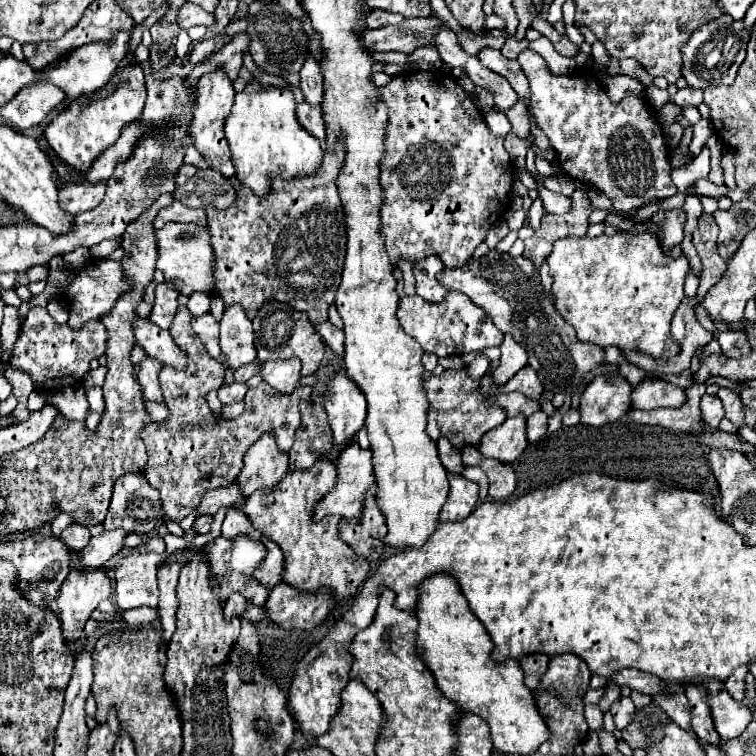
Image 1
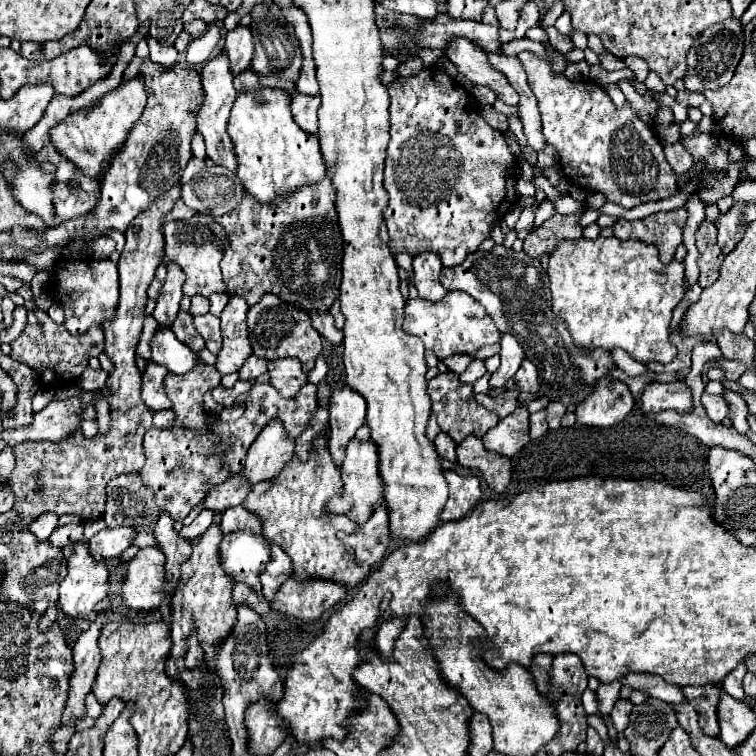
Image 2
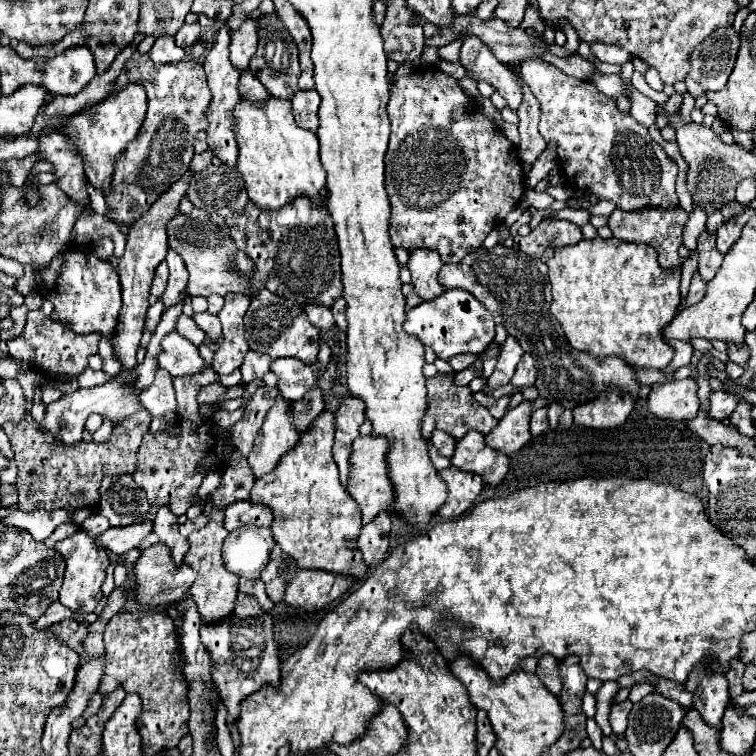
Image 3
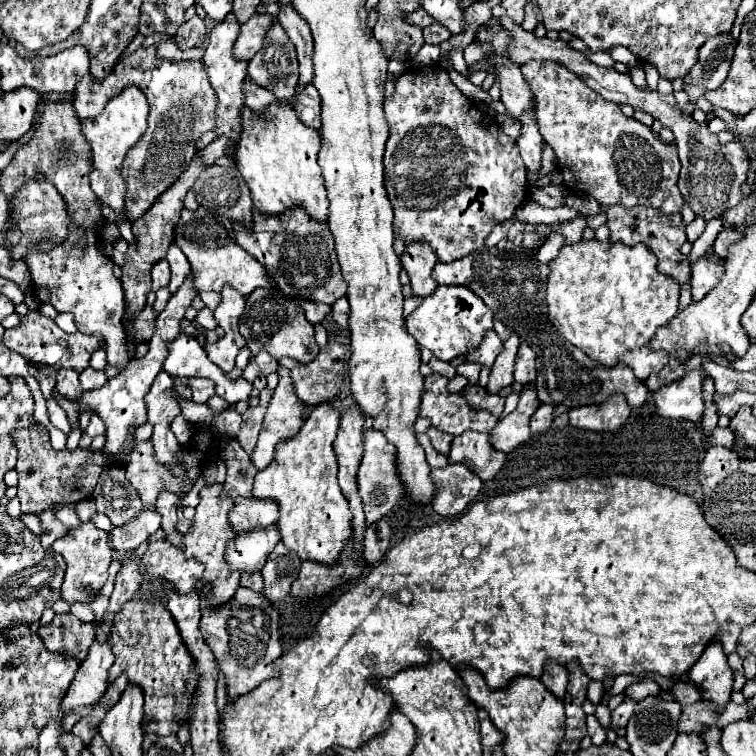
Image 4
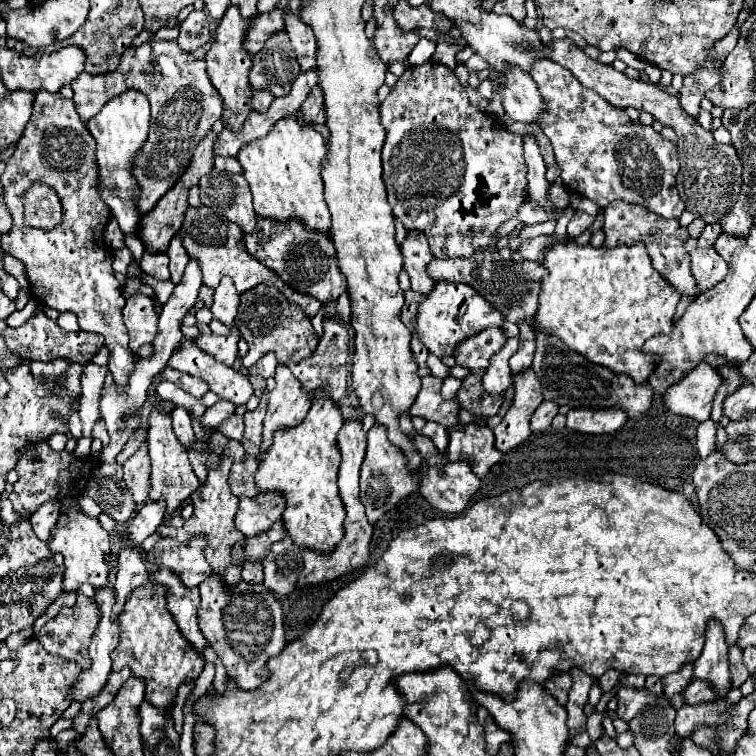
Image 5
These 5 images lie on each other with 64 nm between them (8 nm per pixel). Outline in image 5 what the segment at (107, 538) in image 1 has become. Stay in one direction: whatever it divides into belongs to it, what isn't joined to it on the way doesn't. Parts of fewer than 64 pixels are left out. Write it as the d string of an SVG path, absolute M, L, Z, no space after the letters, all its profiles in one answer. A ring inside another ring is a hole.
M164 500L144 504L128 528L130 544L140 546L162 522L164 522Z

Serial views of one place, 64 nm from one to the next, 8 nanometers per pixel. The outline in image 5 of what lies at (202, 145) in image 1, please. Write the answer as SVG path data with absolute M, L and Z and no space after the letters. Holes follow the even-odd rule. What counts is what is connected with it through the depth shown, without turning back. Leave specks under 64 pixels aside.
M232 4L216 28L216 44L206 52L208 76L214 84L214 88L218 90L218 94L224 98L222 120L224 120L226 128L230 128L234 132L242 130L248 114L252 112L252 86L248 82L248 72L252 68L252 56L244 48L244 36L248 32L246 28L250 22L252 22L252 18L244 20L240 16L240 8L236 8L236 4Z

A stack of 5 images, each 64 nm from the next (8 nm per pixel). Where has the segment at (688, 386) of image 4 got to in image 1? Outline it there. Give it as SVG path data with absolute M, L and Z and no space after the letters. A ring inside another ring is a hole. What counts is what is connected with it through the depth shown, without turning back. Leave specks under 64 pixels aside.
M658 378L642 380L632 392L632 408L680 408L686 404L686 390Z

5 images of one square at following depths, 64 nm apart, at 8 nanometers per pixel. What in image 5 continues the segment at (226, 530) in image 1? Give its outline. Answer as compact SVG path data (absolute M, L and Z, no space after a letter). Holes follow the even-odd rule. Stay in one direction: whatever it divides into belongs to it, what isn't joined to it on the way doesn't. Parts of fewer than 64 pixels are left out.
M262 492L254 498L240 498L236 512L236 528L246 536L266 532L284 512L284 496L280 492Z

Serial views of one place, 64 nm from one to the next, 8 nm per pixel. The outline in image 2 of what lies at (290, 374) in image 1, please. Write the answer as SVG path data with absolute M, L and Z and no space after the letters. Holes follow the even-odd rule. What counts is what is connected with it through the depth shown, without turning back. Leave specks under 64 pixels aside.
M278 358L268 362L270 384L284 396L294 398L304 384L308 384L308 372L302 370L300 360Z

